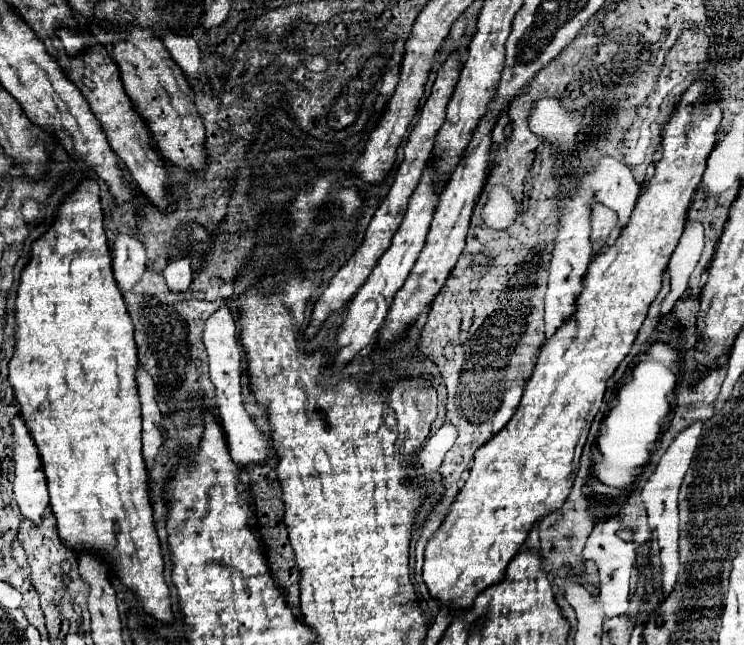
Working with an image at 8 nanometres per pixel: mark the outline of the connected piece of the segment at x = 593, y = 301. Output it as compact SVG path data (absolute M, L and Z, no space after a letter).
M694 81L678 101L672 117L662 125L662 159L656 161L652 179L648 179L640 191L628 225L620 231L614 245L606 247L590 261L582 279L582 291L576 297L576 311L540 347L536 365L524 387L516 413L500 433L496 433L476 451L470 477L456 495L442 529L426 545L422 573L424 583L432 597L440 599L452 609L468 609L480 591L496 581L502 581L506 565L522 549L532 525L548 513L560 509L572 491L582 447L586 443L592 419L602 405L606 381L628 355L636 333L646 319L648 307L662 287L662 273L666 271L670 255L678 245L690 201L702 181L706 159L716 145L722 107L718 101L706 101L706 89L708 81Z

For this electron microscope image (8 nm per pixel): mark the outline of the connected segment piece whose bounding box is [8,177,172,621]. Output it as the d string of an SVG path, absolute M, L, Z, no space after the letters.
M90 177L82 179L60 203L46 233L32 243L30 261L20 275L14 319L14 355L8 363L8 381L14 387L22 417L38 447L48 479L50 507L56 515L62 541L72 549L74 545L86 545L86 549L102 553L114 563L122 583L138 593L146 613L160 621L172 621L170 591L162 575L164 559L152 521L142 457L142 417L134 377L138 367L134 327L112 273L112 255L102 227L98 181Z

